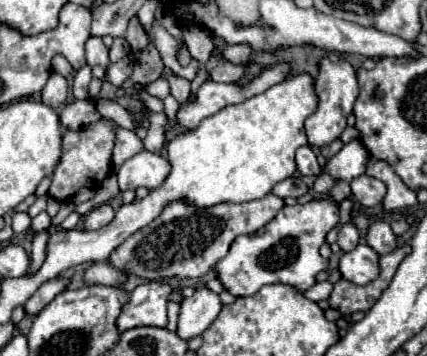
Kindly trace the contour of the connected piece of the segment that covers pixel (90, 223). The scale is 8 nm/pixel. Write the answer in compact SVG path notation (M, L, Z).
M102 204L84 216L84 230L100 230L114 220L114 210L110 204Z

